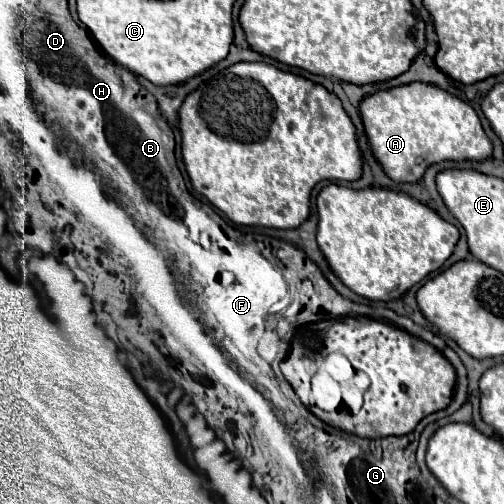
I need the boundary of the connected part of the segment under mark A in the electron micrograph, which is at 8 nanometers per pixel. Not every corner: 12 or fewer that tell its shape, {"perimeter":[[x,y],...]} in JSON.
{"perimeter":[[435,84],[363,98],[395,182],[493,154],[477,112]]}

